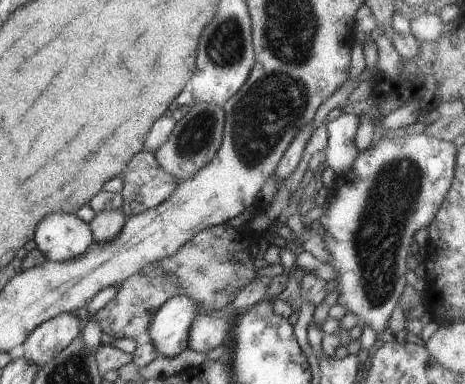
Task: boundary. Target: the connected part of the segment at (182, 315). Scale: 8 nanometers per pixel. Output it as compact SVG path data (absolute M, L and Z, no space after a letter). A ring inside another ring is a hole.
M174 296L165 301L151 317L145 336L154 344L158 355L164 357L176 357L184 351L188 345L190 326L195 317L202 313L202 309L188 296Z

